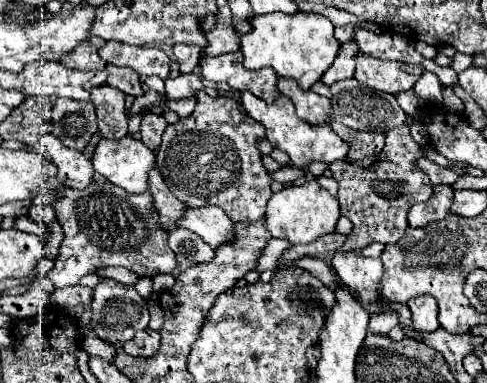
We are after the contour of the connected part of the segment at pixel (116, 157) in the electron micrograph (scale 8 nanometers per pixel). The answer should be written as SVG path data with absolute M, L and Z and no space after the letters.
M122 137L120 141L102 139L92 155L92 165L96 173L128 193L144 193L148 191L148 173L154 169L156 159L142 141Z

